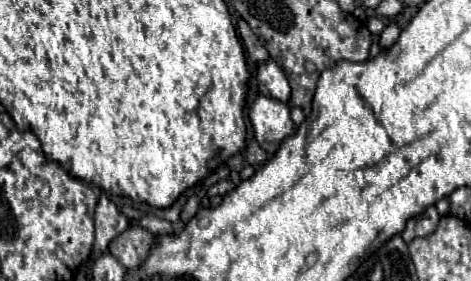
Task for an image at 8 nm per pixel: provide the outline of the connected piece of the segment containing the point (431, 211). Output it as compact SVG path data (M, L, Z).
M430 206L430 208L424 210L424 214L420 214L416 218L410 218L406 222L402 238L406 242L410 242L410 240L414 240L418 236L428 236L428 234L432 234L438 228L438 222L440 222L440 214L438 214L436 206Z

